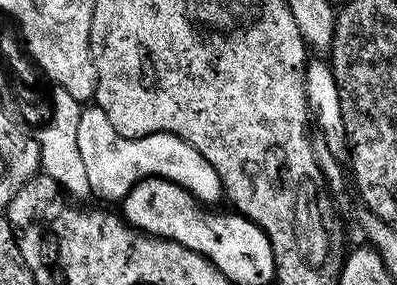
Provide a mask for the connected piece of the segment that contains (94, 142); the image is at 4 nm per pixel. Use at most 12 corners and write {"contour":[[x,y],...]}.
{"contour":[[97,105],[76,138],[90,190],[118,202],[162,176],[207,206],[220,174],[179,136],[130,140]]}

